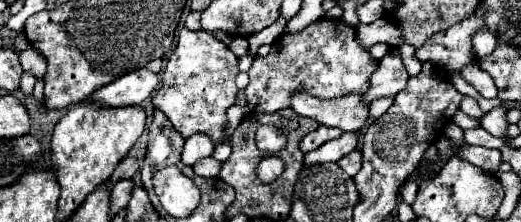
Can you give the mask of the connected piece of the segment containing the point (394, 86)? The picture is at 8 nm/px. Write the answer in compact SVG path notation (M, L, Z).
M389 48L389 52L379 62L377 72L373 72L371 88L369 88L369 92L363 94L363 100L373 102L375 98L395 96L397 92L401 92L405 88L407 78L409 78L409 74L401 62L399 48Z

